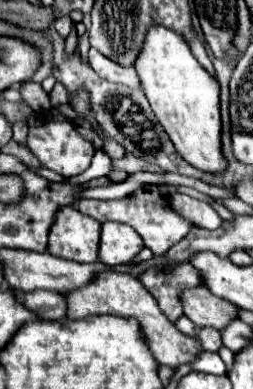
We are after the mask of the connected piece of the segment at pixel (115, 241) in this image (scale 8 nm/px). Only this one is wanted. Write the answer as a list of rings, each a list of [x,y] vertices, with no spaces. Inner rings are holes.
[[[120,222],[102,224],[100,260],[106,262],[108,266],[132,262],[142,248],[144,248],[144,242],[132,226],[120,224]]]

